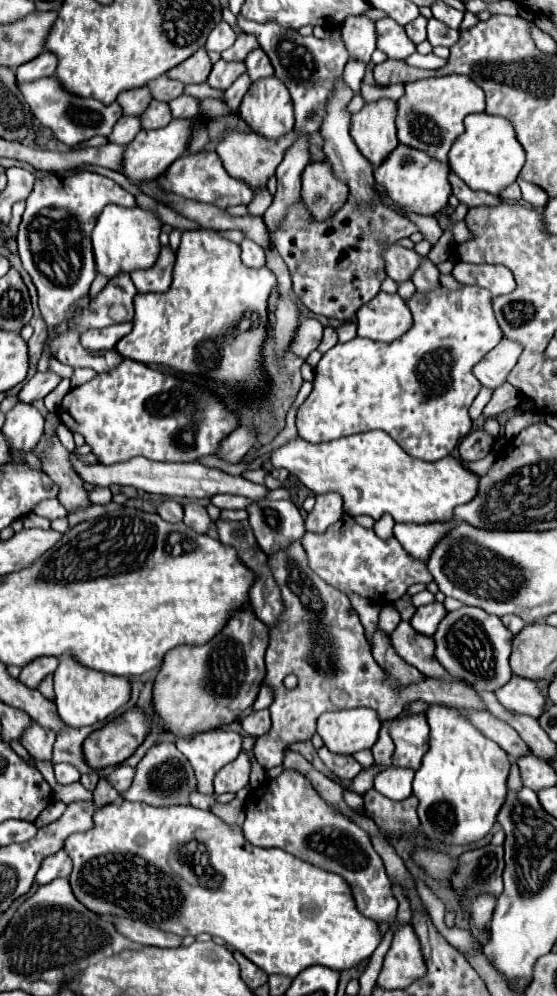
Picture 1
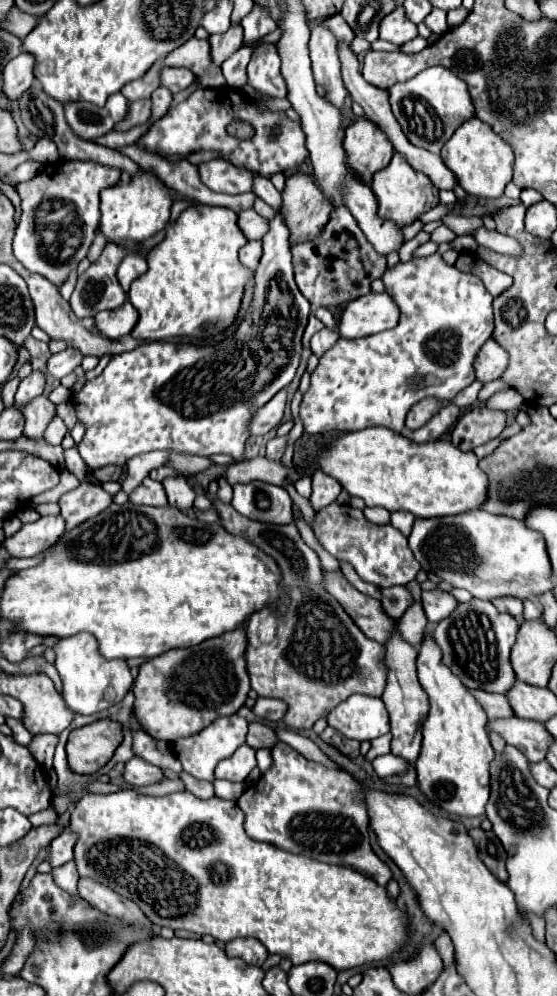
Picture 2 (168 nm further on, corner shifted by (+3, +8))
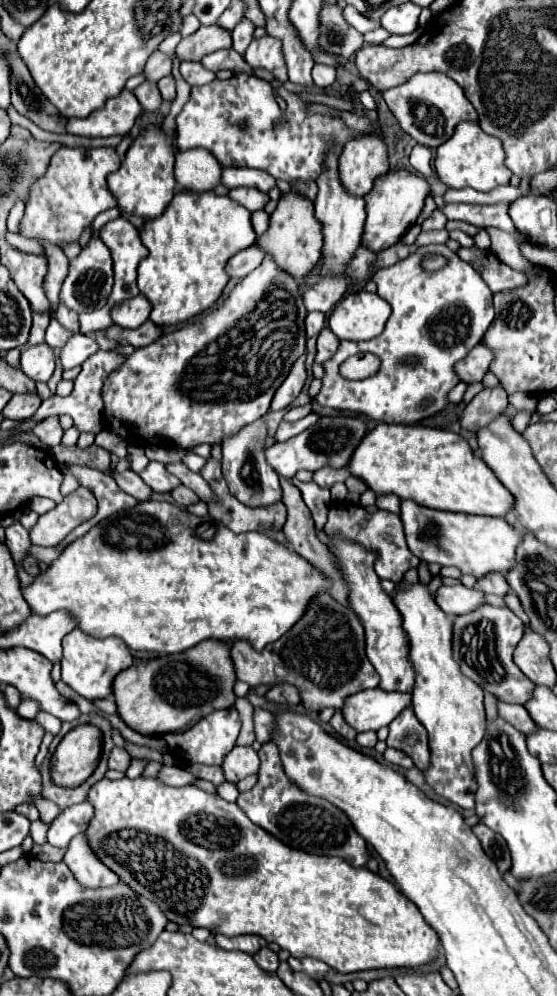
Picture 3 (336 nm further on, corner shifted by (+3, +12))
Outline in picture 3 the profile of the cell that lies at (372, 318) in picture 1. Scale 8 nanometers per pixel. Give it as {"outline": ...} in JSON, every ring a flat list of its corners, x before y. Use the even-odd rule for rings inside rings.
{"outline":[[359,290,333,308,327,326,339,340,371,340,383,332,389,314,391,308,383,298]]}

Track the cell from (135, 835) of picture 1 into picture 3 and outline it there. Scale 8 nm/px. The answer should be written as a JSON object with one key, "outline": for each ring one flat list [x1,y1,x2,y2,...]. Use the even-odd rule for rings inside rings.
{"outline":[[125,776,121,780,109,780,109,778,99,780,89,790,87,802,91,802,95,808,95,816,91,818,89,828,85,832,93,852,97,852,99,860,103,860,103,864,107,868,111,868,125,884,129,884,131,888,135,888,135,892,139,892,139,894,147,896,151,902,155,902,163,910,167,920,177,922,179,926,191,924,195,928,209,928,213,934,219,932,225,936,257,934,257,936,263,936,267,942,275,942,283,950,289,950,291,956,295,956,295,958,307,958,307,956,319,958,343,974,363,972,363,970,379,970,379,968,421,968,421,966,437,960,437,956,439,956,441,942,439,942,437,932,423,920,423,916,417,912,417,906,409,898,405,898,395,888,395,884,391,884,389,880,381,878,379,874,375,874,367,868,355,868,349,862,345,862,343,858,313,856,313,854,305,854,301,850,293,850,289,846,283,846,275,836,271,836,269,832,265,832,263,828,253,824,245,816,245,812,239,810,237,804,231,804,217,794,207,794,197,786,173,788,173,786,167,786,167,784,163,784,155,778,147,778,147,776,139,776,139,778,127,778]]}

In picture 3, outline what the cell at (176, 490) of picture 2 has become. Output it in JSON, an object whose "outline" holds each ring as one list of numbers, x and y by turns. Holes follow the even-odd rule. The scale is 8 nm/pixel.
{"outline":[[149,462,147,468,143,472,139,472,139,476,155,492,171,492,173,488,179,486,179,480,175,480,175,476,171,476,165,470,165,464,161,464,161,462]]}

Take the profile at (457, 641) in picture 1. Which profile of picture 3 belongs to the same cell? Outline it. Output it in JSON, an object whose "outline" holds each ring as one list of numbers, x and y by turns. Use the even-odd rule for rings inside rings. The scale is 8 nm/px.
{"outline":[[483,606,475,612,455,618,453,630,453,656,461,670,467,672,485,692,495,694,507,704,525,704,533,696,535,684,515,666,513,650,523,636,523,622,509,608]]}

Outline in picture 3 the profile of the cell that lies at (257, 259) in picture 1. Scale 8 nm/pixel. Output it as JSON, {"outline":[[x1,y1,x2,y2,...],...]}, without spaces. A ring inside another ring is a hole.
{"outline":[[249,246,241,252,237,252,229,262,227,262,227,274,229,278,245,278,251,270,255,270,263,260,263,252,257,246]]}

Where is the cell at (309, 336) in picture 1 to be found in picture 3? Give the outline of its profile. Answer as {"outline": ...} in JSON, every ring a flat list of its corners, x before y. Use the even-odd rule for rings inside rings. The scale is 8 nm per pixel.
{"outline":[[309,312,305,318,305,328,307,328,307,336,317,336,325,326,325,314,321,312]]}

